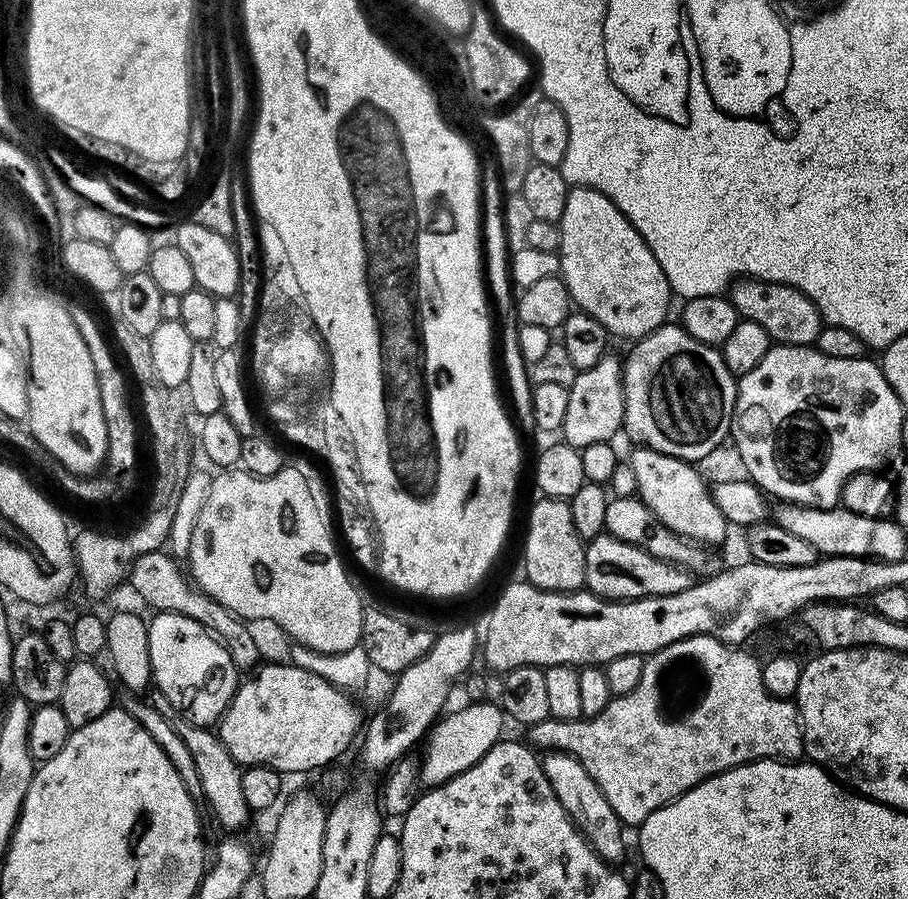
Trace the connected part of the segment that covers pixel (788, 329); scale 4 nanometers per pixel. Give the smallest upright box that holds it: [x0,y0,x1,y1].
[730,278,826,348]

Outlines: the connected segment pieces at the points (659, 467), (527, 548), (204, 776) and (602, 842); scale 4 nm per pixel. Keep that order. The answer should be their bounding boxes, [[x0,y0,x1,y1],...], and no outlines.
[[626,446,728,546],[524,497,585,592],[167,714,250,827],[540,750,625,866]]

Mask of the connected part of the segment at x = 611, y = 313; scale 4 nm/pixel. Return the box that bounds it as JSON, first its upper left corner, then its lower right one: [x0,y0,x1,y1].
[558,187,674,342]

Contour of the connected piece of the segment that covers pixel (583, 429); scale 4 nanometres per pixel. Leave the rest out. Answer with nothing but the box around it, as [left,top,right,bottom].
[562,355,624,448]

